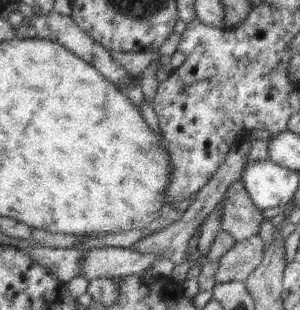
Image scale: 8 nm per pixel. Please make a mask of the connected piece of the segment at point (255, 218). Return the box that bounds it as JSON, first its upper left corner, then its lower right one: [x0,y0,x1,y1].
[221,181,267,241]

